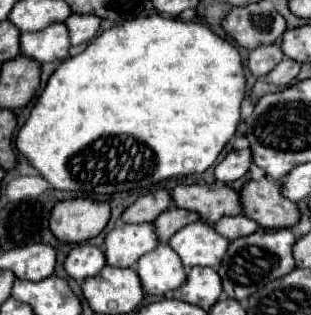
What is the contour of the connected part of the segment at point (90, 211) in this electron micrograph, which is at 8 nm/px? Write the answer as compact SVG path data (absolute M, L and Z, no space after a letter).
M66 199L54 205L50 229L60 241L80 243L96 237L110 221L110 203L94 199Z

